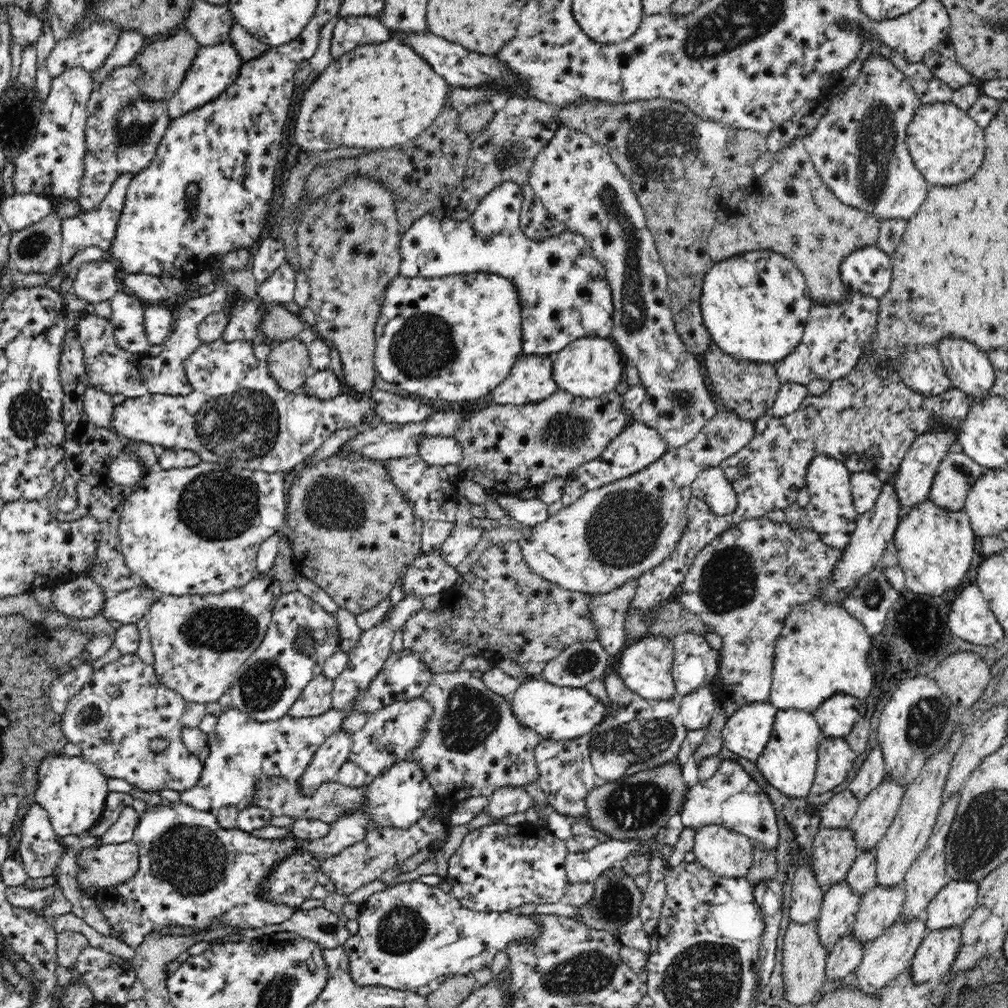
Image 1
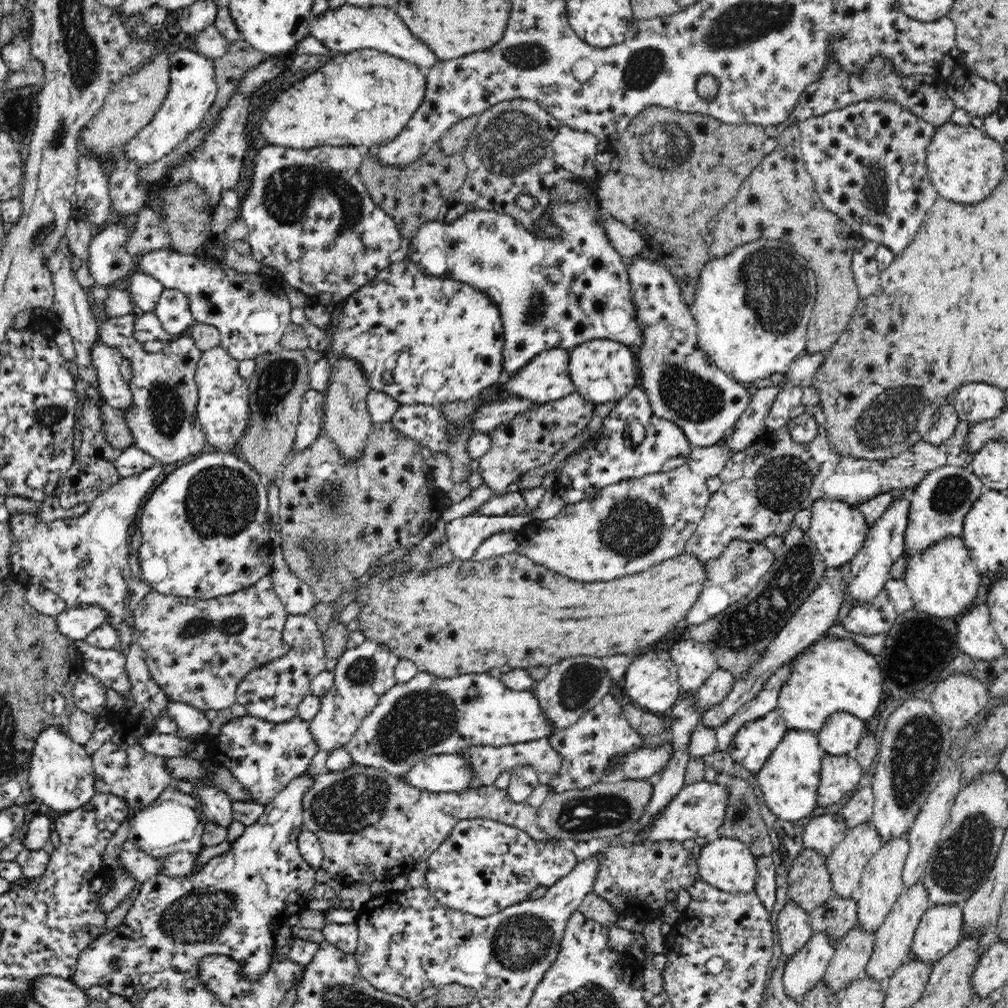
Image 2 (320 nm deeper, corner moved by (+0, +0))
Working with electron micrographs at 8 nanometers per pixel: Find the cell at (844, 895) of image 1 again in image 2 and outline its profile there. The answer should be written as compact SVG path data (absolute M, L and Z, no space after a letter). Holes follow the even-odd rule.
M813 933L810 940L796 954L787 958L782 972L784 993L800 1003L807 992L822 982L835 946L826 933Z

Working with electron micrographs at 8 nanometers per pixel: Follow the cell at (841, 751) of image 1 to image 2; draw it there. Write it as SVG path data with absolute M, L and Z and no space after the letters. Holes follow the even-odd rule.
M854 755L822 757L821 779L817 790L817 806L831 806L842 800L862 778L860 763Z

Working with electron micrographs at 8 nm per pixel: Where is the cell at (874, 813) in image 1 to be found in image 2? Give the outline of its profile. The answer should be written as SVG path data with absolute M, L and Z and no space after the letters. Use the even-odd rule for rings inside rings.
M864 823L849 829L845 839L827 858L832 896L840 899L856 897L864 868L880 848L880 837L872 823Z

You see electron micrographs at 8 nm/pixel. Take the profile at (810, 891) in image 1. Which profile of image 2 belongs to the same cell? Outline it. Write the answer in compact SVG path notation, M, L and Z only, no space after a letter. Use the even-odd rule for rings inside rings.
M792 900L779 912L777 925L781 951L786 959L804 948L813 935L808 914Z

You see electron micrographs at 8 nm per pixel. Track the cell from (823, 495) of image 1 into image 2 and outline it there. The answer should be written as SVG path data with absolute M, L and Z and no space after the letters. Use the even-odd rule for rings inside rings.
M818 499L813 501L811 524L806 529L810 540L816 545L822 561L828 569L835 569L848 564L866 540L869 526L862 512L842 501Z

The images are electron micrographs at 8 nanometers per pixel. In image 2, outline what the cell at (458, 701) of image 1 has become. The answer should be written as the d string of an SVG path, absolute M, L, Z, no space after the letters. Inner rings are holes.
M548 738L531 740L527 743L511 744L503 747L475 746L462 752L462 755L471 764L473 772L475 772L473 783L471 784L474 789L477 787L494 785L494 781L504 770L511 771L514 766L524 766L524 764L531 764L538 773L539 781L542 784L550 786L551 780L559 775L563 763L563 756L551 747Z

